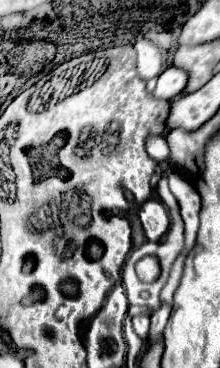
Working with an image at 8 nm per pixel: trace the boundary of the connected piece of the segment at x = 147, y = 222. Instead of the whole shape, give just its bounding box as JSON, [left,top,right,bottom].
[139,200,169,242]

